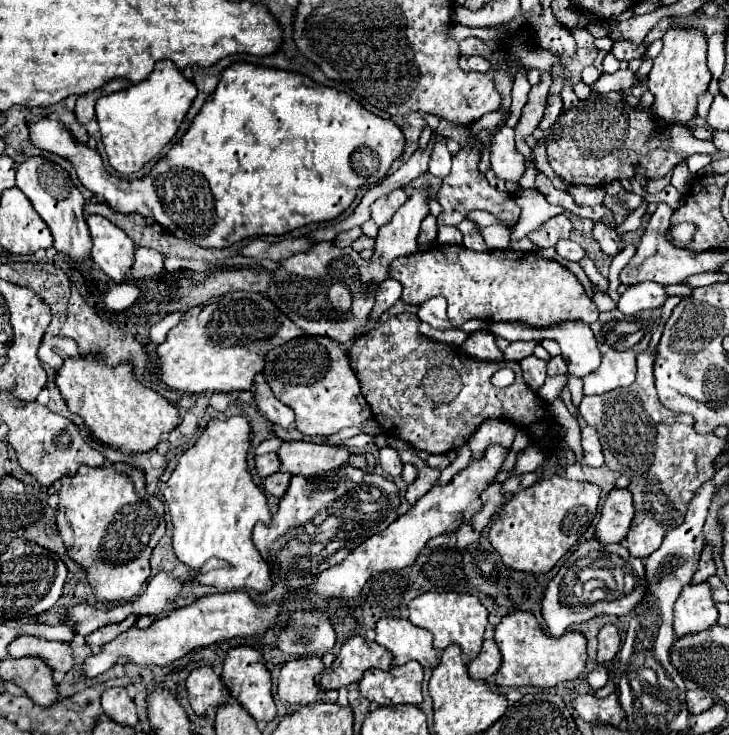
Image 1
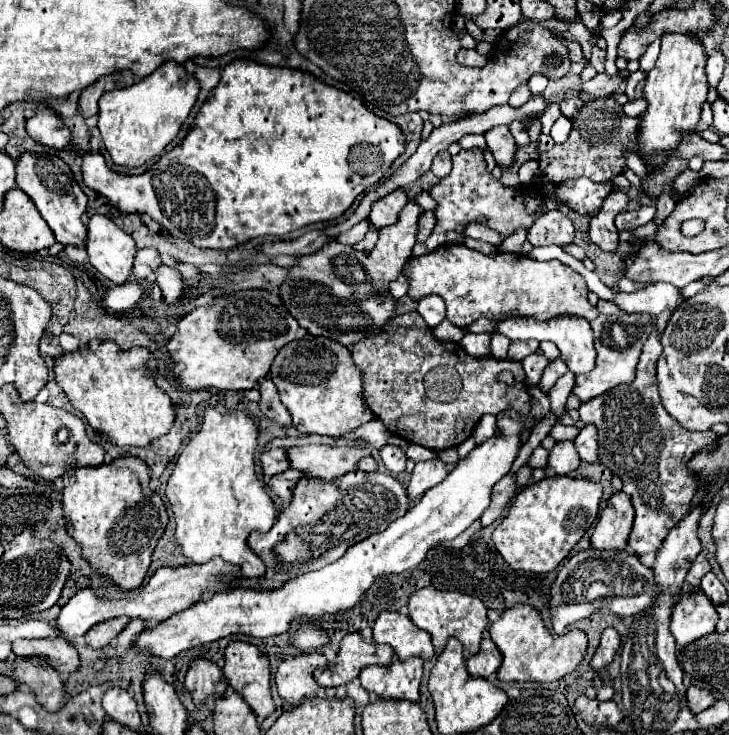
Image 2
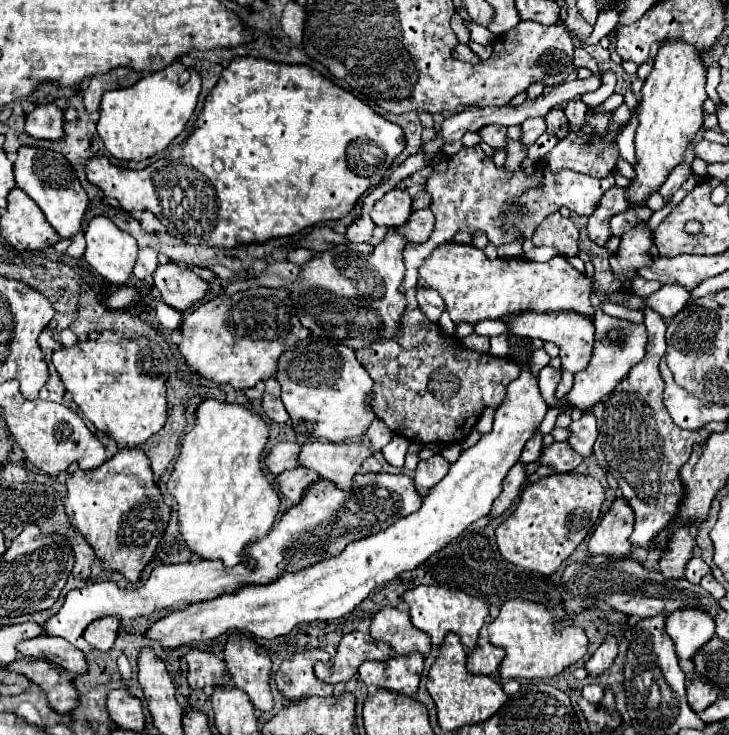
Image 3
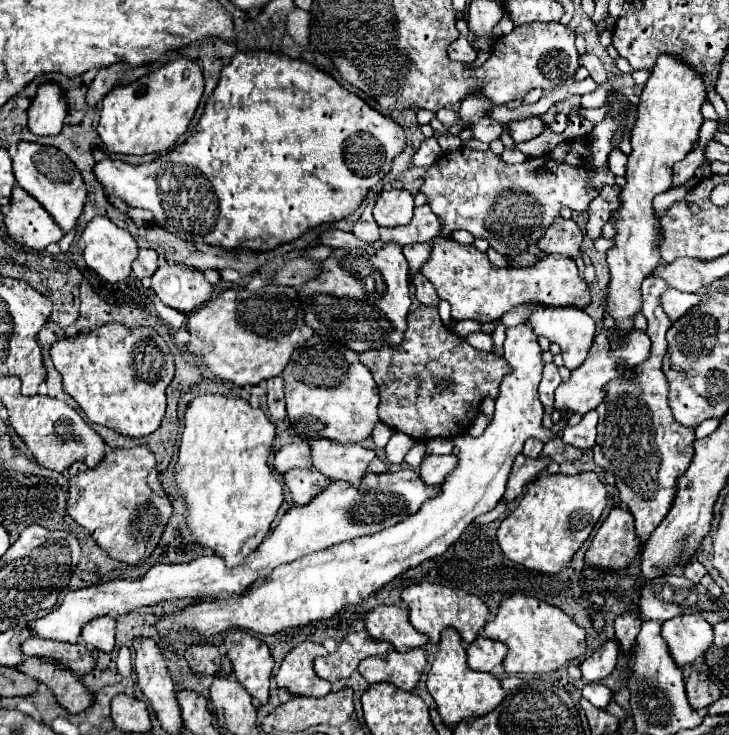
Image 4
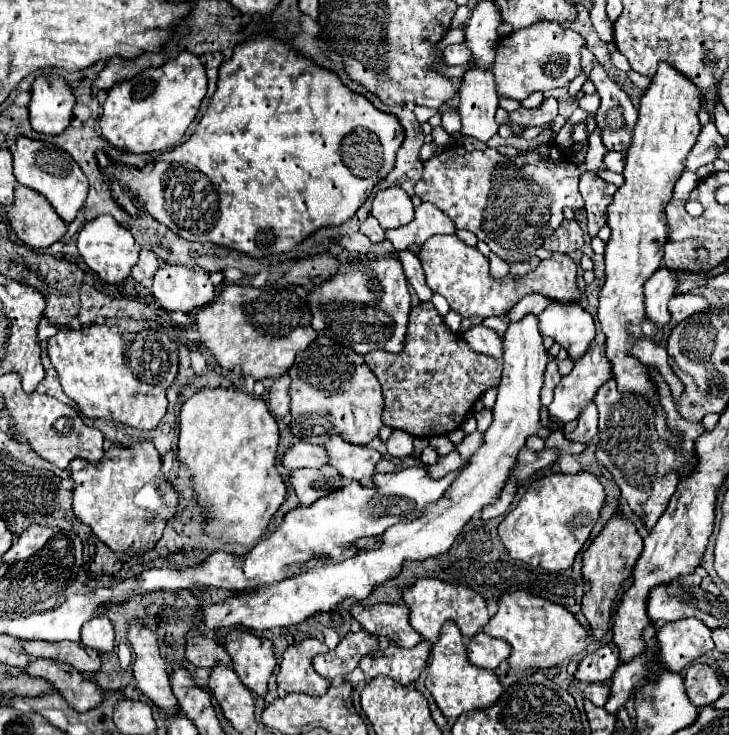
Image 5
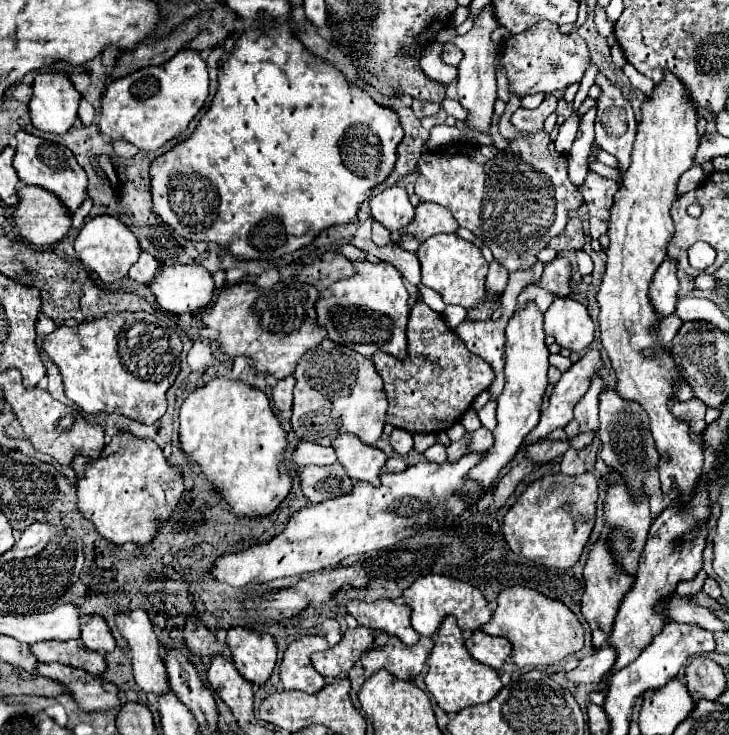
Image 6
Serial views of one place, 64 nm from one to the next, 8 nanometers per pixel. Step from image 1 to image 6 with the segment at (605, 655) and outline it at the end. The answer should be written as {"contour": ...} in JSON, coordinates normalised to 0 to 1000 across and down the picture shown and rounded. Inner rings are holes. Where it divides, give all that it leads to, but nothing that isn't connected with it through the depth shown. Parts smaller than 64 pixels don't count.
{"contour":[[[829,879],[818,884],[812,893],[796,898],[787,912],[776,914],[776,922],[790,931],[823,928],[840,912],[842,898],[845,898],[845,887],[837,879]]]}

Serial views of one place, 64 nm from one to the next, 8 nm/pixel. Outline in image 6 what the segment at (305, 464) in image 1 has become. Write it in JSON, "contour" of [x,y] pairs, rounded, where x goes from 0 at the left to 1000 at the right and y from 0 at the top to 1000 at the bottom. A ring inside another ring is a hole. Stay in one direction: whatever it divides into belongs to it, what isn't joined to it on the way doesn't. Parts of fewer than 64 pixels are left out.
{"contour":[[[469,590],[455,604],[464,618],[464,629],[475,637],[477,648],[486,653],[499,653],[513,661],[521,659],[521,645],[529,631],[529,618],[516,610],[505,607],[491,599],[491,593]]]}

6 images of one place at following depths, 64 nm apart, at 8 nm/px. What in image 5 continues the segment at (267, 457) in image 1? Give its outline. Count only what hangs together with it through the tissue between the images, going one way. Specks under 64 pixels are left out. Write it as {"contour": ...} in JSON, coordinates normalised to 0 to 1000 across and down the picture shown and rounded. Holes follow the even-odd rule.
{"contour":[[[409,601],[398,612],[392,612],[387,631],[398,642],[409,637],[442,637],[444,631],[450,631],[450,615],[444,612],[444,607]]]}

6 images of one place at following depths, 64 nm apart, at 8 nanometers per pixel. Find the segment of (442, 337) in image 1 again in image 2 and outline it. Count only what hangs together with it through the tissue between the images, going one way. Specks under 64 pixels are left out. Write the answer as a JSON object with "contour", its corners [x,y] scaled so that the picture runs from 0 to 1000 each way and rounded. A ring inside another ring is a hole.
{"contour":[[[609,433],[598,446],[595,446],[595,457],[601,463],[620,463],[620,465],[631,465],[631,460],[636,457],[634,446],[626,446],[623,441],[617,441],[615,433]]]}

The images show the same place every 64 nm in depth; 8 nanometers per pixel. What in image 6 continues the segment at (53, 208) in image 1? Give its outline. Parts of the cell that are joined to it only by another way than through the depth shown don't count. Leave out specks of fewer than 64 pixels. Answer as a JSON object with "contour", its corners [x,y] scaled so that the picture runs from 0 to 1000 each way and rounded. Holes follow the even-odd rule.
{"contour":[[[25,177],[22,180],[22,212],[19,212],[19,229],[25,242],[33,250],[44,250],[44,253],[55,253],[63,256],[69,261],[74,261],[77,267],[82,267],[82,272],[88,275],[88,280],[93,283],[93,288],[99,291],[115,272],[115,261],[118,261],[118,234],[112,231],[112,226],[104,220],[99,204],[93,204],[91,199],[58,190],[36,177]]]}

